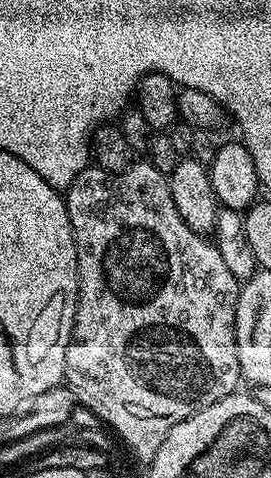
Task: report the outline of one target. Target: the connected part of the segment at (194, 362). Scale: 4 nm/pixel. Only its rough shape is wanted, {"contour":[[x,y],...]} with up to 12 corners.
{"contour":[[149,160],[65,190],[64,381],[131,454],[239,388],[240,282]]}

